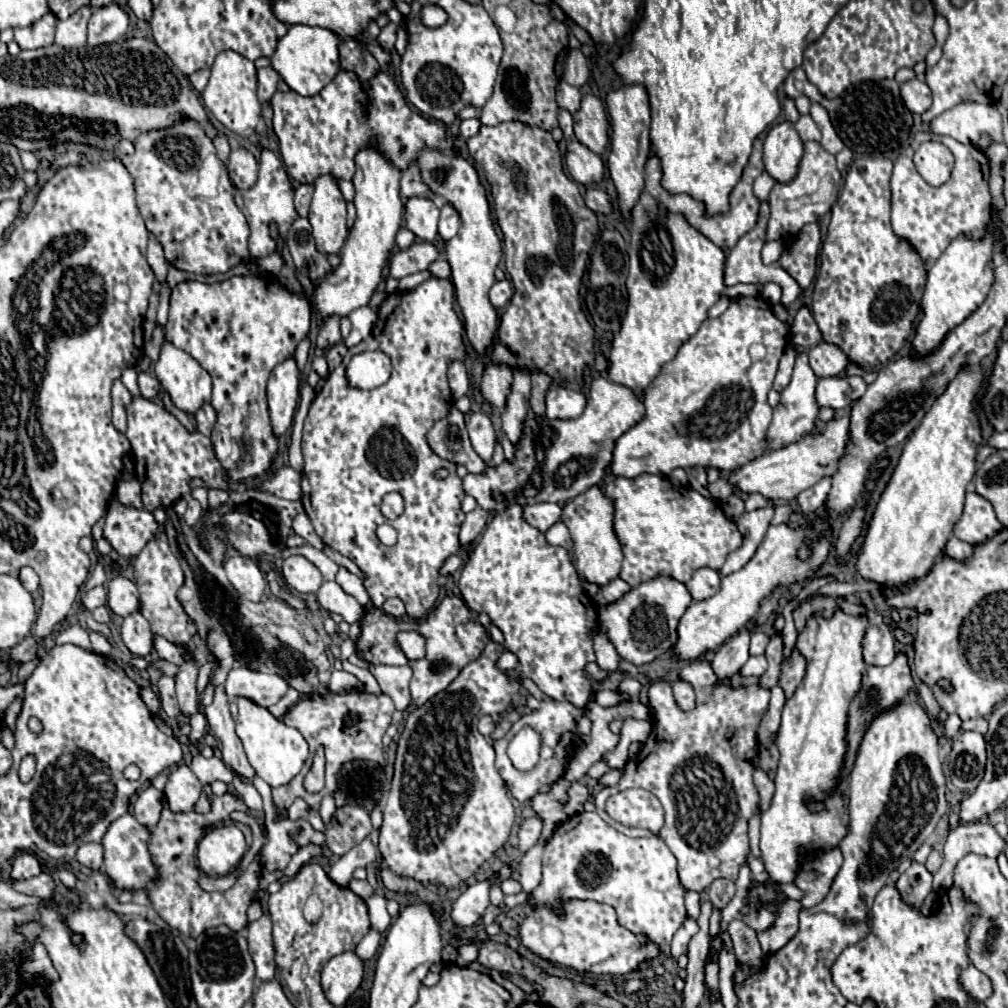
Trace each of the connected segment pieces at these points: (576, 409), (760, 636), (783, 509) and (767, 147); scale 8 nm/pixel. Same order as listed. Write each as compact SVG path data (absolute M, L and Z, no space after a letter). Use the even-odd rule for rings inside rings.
M556 382L546 392L546 418L578 418L586 408L586 396Z
M754 632L752 642L750 642L750 654L752 656L762 656L766 646L768 646L768 642L770 642L770 638L764 632Z
M784 504L784 506L778 506L776 508L776 512L774 512L774 518L772 518L772 526L778 526L778 524L784 524L784 522L788 522L788 516L790 516L790 512L792 512L792 506L790 504Z
M782 122L770 128L764 140L764 164L766 172L782 184L788 184L796 178L800 160L804 154L804 144L794 130L794 124Z

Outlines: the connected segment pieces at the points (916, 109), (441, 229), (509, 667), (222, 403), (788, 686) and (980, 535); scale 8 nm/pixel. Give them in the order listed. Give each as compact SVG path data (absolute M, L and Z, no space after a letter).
M908 80L908 82L902 84L900 92L902 92L904 104L914 114L924 114L932 104L932 94L930 94L930 88L928 88L926 82Z
M448 204L440 210L440 224L438 224L438 234L442 236L442 240L450 240L458 234L458 212L454 212L454 208L450 208Z
M504 652L504 654L496 660L496 666L498 666L502 672L512 672L512 670L518 666L518 662L516 662L516 656L514 656L512 652Z
M234 276L220 284L182 282L172 288L170 316L166 324L166 340L196 358L212 376L212 406L218 420L212 430L212 446L216 458L232 480L246 480L264 476L270 470L272 458L278 450L278 440L270 432L266 408L266 380L272 370L294 356L296 346L308 338L310 332L310 302L304 296L290 296L276 282L264 282L254 276Z
M794 652L790 660L782 662L782 680L780 680L780 686L784 688L786 698L790 698L794 694L794 690L798 688L804 672L806 672L806 664L804 664L802 656L798 656L798 652Z
M976 492L966 494L966 506L954 526L954 536L968 544L980 544L990 540L1000 530L1002 524L994 514L992 504Z

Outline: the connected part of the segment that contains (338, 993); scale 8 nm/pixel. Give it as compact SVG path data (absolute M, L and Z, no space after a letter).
M348 950L334 956L322 968L322 988L326 998L334 1006L342 1006L350 998L350 994L358 990L362 976L364 976L364 962L356 952Z

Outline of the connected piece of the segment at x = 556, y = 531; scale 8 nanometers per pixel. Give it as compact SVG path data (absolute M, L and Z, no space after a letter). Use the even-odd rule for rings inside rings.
M556 522L548 532L546 532L546 540L548 544L556 544L556 546L564 546L564 548L572 548L572 540L570 540L570 532L562 522Z

